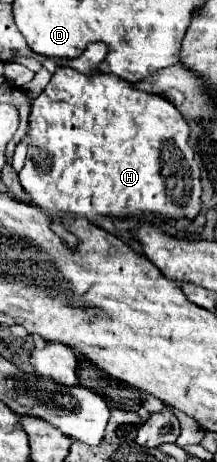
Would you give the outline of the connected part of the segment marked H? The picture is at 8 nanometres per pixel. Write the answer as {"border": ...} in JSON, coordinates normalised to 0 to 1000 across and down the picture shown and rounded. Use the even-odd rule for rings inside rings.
{"border":[[[263,143],[263,152],[244,156],[226,182],[207,186],[207,195],[152,216],[143,225],[143,247],[134,247],[134,268],[143,268],[143,286],[134,286],[134,329],[124,329],[124,346],[115,359],[88,372],[88,394],[115,407],[115,416],[134,420],[134,433],[161,437],[207,463],[226,463],[244,472],[244,498],[263,506],[281,506],[281,515],[309,524],[309,532],[346,532],[355,515],[336,506],[318,506],[309,498],[290,498],[281,476],[300,468],[401,468],[419,481],[438,481],[447,468],[622,468],[650,459],[724,459],[760,472],[899,472],[917,463],[917,446],[926,446],[926,364],[899,346],[899,329],[871,312],[871,294],[880,294],[880,277],[853,264],[853,255],[825,247],[825,238],[806,238],[806,229],[733,208],[733,203],[687,203],[659,195],[613,190],[604,177],[530,169],[521,160],[373,160],[318,143]]]}

